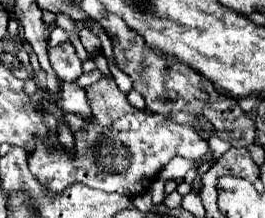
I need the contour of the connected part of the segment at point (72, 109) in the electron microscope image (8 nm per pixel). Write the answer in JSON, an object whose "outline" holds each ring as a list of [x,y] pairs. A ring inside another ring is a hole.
{"outline":[[[61,83],[59,99],[53,99],[51,103],[57,105],[59,109],[67,111],[67,113],[79,115],[79,117],[85,119],[85,121],[91,119],[91,115],[89,115],[89,103],[87,103],[85,91],[83,91],[77,83]]]}

